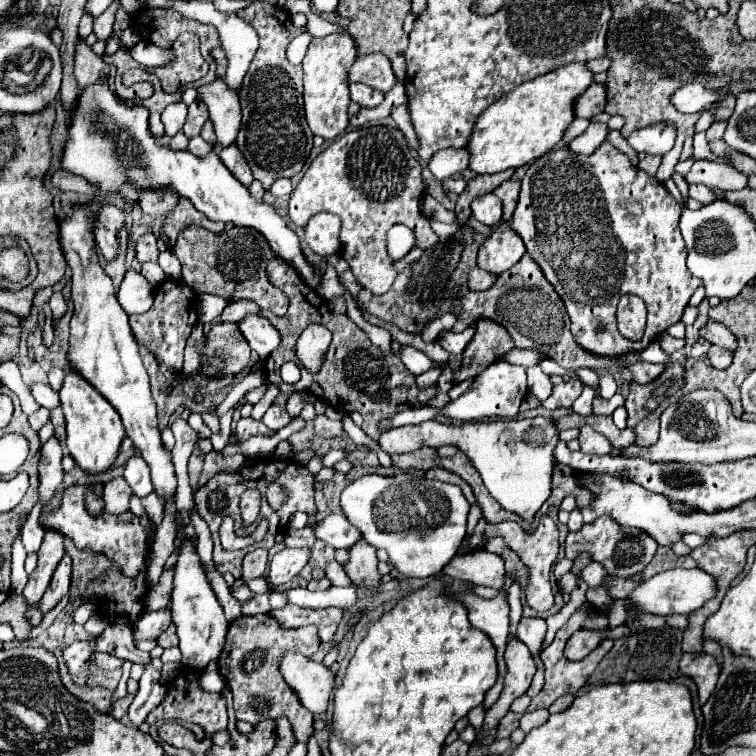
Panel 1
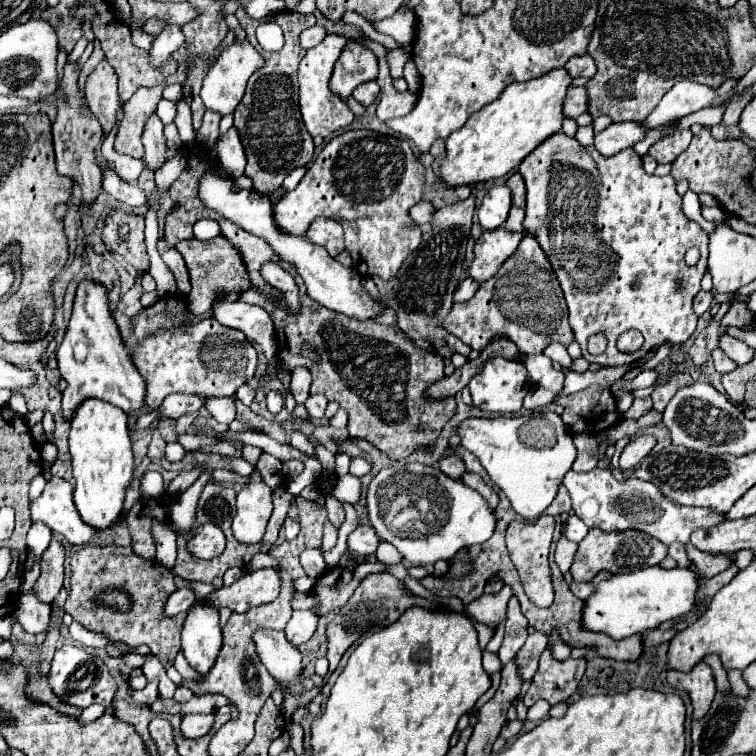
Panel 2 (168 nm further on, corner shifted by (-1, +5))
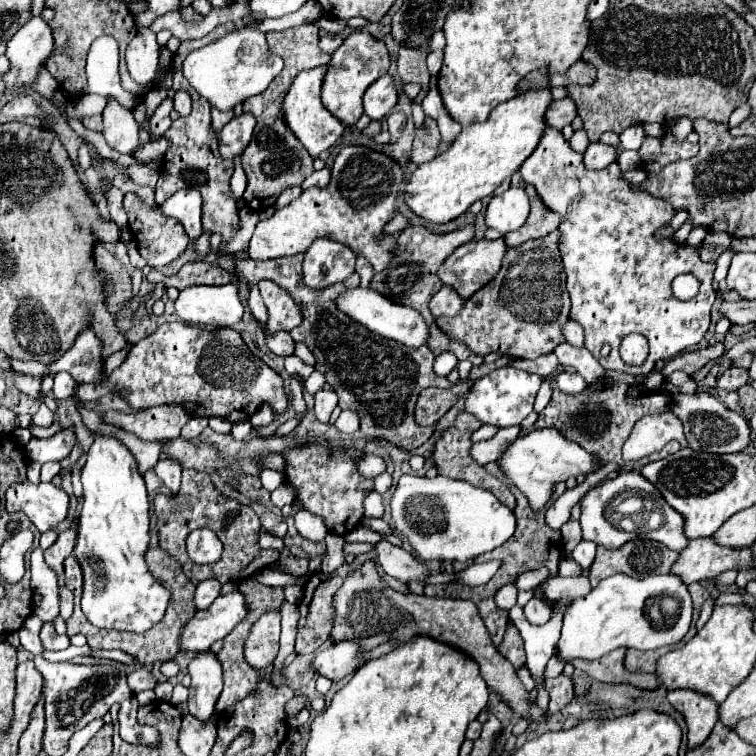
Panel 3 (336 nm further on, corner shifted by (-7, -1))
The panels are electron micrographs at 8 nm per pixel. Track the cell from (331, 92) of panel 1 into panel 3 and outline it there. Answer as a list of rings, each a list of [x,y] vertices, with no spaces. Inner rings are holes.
[[[315,67],[315,69],[309,69],[309,71],[301,71],[295,77],[295,81],[293,81],[293,85],[287,91],[285,101],[283,101],[283,119],[285,119],[287,127],[291,127],[293,135],[309,151],[311,157],[317,157],[319,153],[323,153],[331,145],[335,145],[335,141],[345,131],[345,127],[333,115],[329,115],[329,111],[323,109],[321,91],[319,91],[321,83],[323,83],[323,75],[325,75],[325,67]]]

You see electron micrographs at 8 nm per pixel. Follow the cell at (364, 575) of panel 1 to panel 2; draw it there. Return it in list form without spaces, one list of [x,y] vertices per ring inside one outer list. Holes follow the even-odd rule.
[[[371,573],[367,575],[359,587],[355,589],[353,597],[345,603],[345,607],[339,611],[339,615],[335,615],[335,619],[327,625],[327,639],[329,639],[329,651],[327,651],[327,659],[329,659],[329,673],[331,675],[339,663],[339,659],[343,657],[343,653],[373,625],[391,625],[393,621],[399,619],[399,615],[407,609],[407,607],[413,607],[413,605],[419,605],[419,607],[427,607],[427,609],[433,609],[437,607],[435,601],[429,601],[429,599],[421,599],[421,597],[409,597],[403,593],[399,581],[389,575],[389,573]]]

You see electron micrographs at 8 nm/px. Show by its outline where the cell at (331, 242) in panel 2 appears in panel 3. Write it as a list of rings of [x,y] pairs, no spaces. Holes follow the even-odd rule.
[[[315,239],[305,253],[303,283],[311,291],[341,283],[355,273],[355,253],[343,243]]]

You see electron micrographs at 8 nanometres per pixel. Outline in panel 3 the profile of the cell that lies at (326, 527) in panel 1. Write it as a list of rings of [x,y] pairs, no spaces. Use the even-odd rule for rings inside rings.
[[[389,541],[377,543],[377,561],[383,567],[383,571],[401,583],[411,583],[411,581],[425,581],[431,571],[427,569],[425,563],[417,561],[409,551],[391,545]]]

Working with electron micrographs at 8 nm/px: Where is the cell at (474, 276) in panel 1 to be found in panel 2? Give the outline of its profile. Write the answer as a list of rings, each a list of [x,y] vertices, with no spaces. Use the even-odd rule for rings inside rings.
[[[465,277],[459,289],[455,291],[455,303],[469,301],[477,293],[477,289],[479,289],[479,281],[473,281],[473,277]]]

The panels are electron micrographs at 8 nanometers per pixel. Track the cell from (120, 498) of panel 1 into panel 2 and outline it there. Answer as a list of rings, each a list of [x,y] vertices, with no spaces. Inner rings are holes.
[[[133,479],[131,485],[129,485],[129,489],[127,489],[127,495],[125,495],[125,509],[123,509],[123,511],[129,511],[131,505],[137,503],[139,495],[141,495],[141,493],[139,493],[139,479]]]

